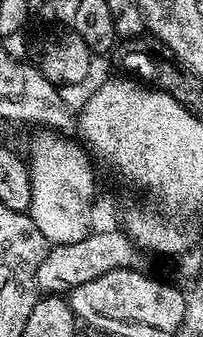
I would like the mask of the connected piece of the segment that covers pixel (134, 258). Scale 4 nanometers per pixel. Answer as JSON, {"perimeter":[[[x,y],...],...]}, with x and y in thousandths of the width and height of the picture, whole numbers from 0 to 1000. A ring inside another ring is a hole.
{"perimeter":[[[567,685],[552,691],[448,688],[379,718],[320,727],[261,724],[241,736],[207,792],[187,798],[182,843],[202,861],[256,875],[315,875],[360,846],[443,840],[542,804],[586,798],[690,798],[704,789],[714,754],[695,748],[665,715],[626,688]]]}

